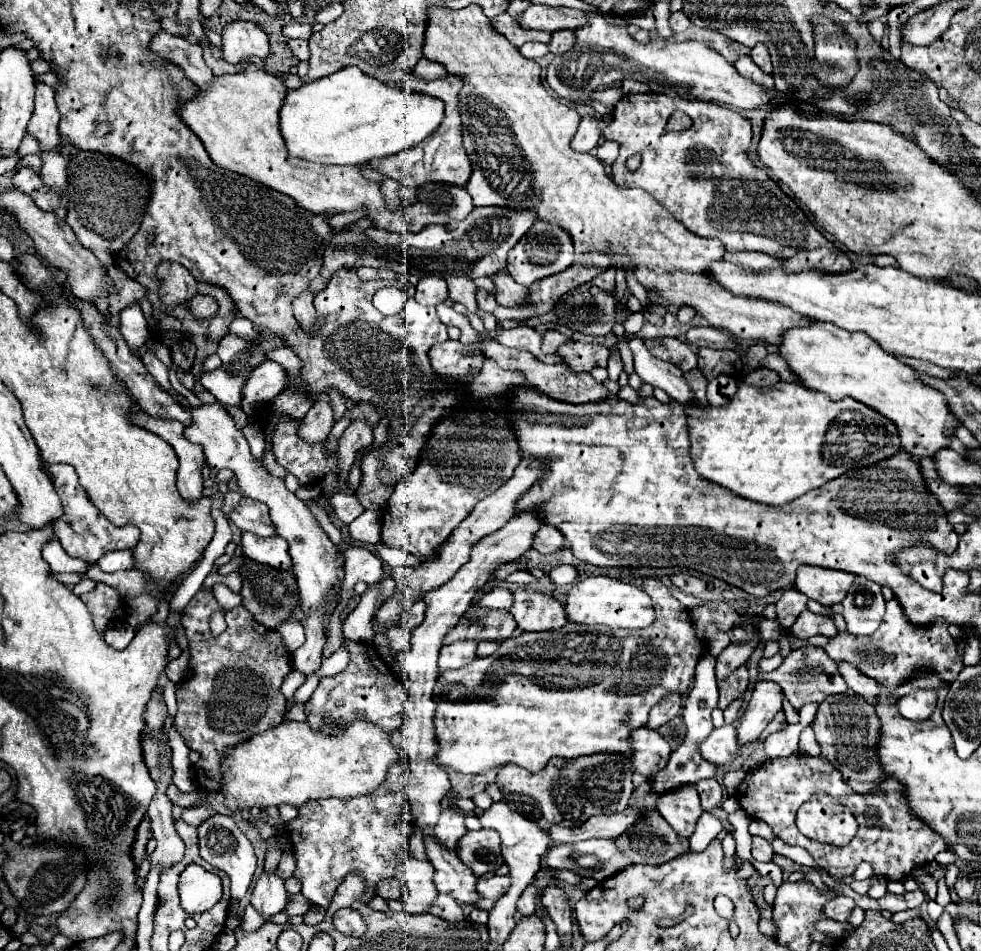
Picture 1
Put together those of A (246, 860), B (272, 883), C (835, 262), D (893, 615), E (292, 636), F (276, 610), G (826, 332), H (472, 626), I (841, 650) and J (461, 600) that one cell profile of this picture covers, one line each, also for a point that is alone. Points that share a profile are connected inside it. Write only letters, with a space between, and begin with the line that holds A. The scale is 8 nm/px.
A
B
C
D I
E
F
G
H
J

